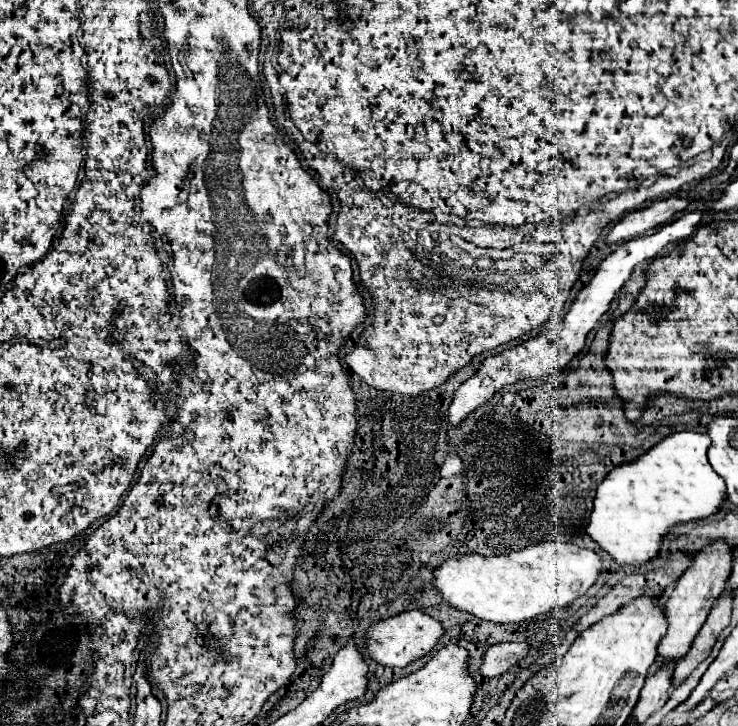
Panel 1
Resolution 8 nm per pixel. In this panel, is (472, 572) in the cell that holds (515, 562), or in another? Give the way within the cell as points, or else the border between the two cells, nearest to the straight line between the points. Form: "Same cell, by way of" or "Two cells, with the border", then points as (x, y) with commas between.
Same cell, by way of (495, 571)

